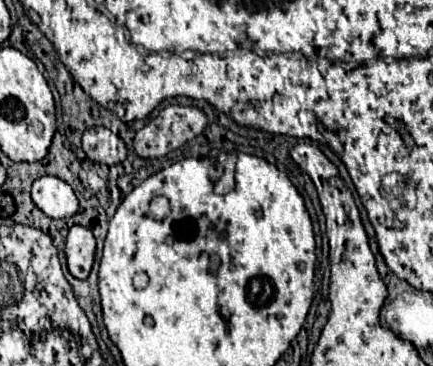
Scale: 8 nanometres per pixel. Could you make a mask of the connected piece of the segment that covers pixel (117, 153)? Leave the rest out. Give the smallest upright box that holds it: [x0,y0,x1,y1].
[82,127,127,165]

